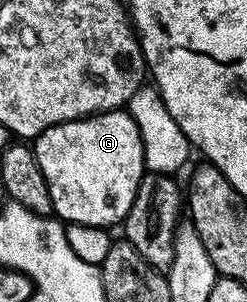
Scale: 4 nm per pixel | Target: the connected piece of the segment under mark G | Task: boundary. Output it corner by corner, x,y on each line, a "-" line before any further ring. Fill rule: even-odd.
119,108
106,110
103,114
91,114
89,118
61,122
39,134
32,145
40,172
44,172
44,180
48,180
54,214
63,223
103,228
113,228
117,222
118,225
125,223
132,200
136,200
136,188
146,170
140,128
136,128
136,120
132,120
129,112

